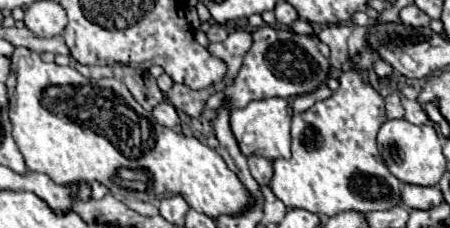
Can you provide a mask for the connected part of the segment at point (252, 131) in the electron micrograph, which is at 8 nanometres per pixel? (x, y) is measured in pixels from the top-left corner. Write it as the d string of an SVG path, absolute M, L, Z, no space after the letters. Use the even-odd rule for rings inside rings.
M267 98L249 102L245 108L231 110L231 130L245 156L257 154L267 160L291 156L291 118L293 108L285 98Z

